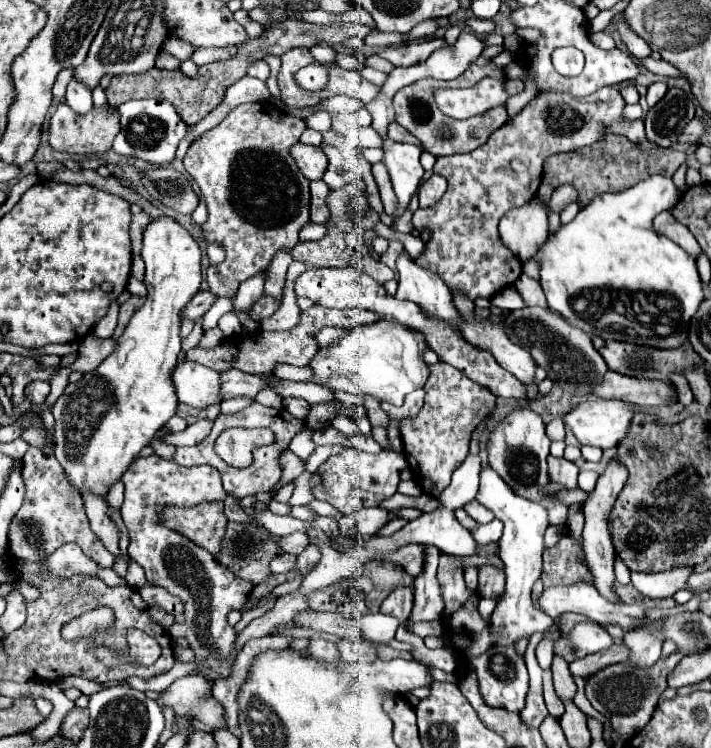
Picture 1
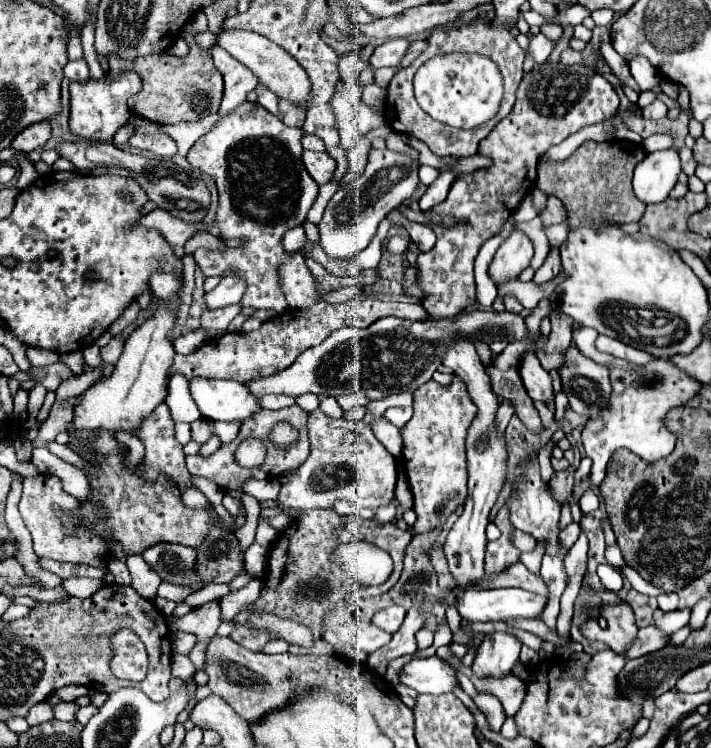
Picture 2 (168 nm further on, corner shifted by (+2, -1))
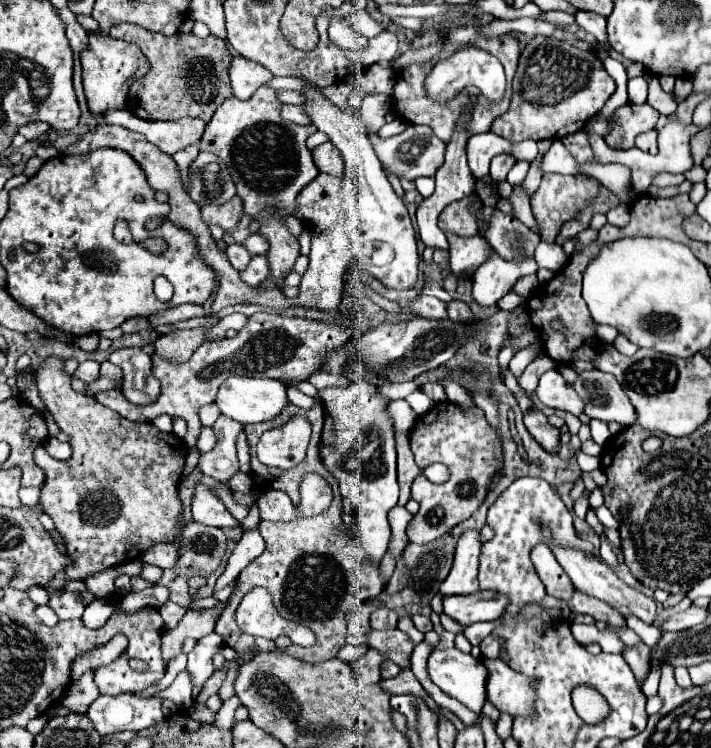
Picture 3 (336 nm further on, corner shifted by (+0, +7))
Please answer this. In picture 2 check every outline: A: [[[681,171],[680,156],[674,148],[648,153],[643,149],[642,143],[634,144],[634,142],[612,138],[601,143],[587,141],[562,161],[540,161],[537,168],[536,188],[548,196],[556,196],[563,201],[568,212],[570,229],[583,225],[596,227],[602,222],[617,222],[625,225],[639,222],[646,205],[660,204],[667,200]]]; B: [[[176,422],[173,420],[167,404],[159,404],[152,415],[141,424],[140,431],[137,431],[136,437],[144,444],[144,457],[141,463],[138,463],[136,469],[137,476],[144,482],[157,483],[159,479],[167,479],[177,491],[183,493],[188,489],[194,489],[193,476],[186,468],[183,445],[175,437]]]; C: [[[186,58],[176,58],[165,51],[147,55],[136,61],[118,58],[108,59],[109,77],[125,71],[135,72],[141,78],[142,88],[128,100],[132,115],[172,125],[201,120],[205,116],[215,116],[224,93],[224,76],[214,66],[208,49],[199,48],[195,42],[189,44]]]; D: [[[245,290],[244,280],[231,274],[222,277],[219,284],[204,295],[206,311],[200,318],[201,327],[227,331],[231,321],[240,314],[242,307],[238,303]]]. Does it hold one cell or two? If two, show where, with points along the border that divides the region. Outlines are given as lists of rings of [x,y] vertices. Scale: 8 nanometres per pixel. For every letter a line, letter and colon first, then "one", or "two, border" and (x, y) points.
A: two, border (648, 153), (634, 168), (631, 178), (634, 195), (645, 205)
B: one
C: one
D: two, border (237, 304), (221, 307), (206, 310)

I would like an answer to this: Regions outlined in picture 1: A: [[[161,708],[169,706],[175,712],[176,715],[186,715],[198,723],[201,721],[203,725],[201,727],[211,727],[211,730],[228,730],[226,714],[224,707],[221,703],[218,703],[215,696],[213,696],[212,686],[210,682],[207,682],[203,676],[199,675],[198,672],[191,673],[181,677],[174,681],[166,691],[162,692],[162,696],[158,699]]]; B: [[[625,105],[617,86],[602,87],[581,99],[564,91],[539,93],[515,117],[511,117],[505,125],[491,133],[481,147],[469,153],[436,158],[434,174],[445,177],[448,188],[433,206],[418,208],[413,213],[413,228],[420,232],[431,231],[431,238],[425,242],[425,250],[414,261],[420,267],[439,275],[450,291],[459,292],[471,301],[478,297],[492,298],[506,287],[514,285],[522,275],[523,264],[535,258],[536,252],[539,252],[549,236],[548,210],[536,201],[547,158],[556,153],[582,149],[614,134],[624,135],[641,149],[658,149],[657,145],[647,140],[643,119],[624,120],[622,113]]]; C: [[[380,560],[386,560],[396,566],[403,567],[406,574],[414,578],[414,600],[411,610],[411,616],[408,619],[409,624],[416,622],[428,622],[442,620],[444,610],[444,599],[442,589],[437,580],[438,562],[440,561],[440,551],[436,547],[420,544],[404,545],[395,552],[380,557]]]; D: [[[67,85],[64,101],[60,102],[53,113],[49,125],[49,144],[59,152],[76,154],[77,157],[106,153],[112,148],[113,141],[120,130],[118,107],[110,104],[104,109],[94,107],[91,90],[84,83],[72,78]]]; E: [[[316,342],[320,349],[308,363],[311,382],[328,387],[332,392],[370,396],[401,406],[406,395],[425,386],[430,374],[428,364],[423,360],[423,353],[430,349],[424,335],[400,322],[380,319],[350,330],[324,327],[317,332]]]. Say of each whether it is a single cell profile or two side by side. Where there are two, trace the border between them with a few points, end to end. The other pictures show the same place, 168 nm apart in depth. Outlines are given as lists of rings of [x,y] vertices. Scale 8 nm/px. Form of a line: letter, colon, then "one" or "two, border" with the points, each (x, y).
A: one
B: two, border (535, 198), (521, 206), (512, 207), (499, 220), (497, 226), (502, 243), (522, 264)
C: two, border (425, 547), (422, 572), (414, 578)
D: two, border (63, 101), (76, 113), (86, 113), (93, 107)
E: two, border (348, 330), (343, 336), (335, 339), (327, 346), (320, 347)

